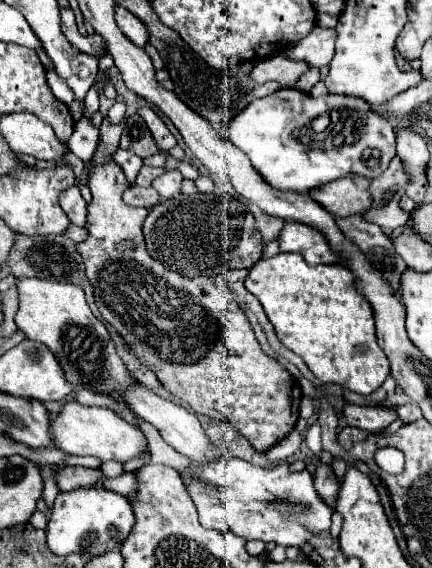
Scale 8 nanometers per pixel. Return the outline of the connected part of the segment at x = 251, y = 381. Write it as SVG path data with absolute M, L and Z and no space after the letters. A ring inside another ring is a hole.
M109 159L101 165L89 163L89 171L89 189L93 193L87 213L89 237L77 245L77 251L83 257L87 277L95 289L95 303L103 319L125 337L133 353L157 375L159 383L171 395L179 397L195 413L209 415L217 421L229 421L243 437L251 441L259 453L265 453L269 447L281 441L299 419L299 403L303 395L297 379L275 359L263 353L247 317L231 299L227 289L217 289L209 277L189 279L181 273L169 271L149 255L143 239L143 221L149 209L129 207L123 203L121 195L131 187L131 183L123 175L121 167ZM123 239L133 241L129 251L117 251L117 243Z

